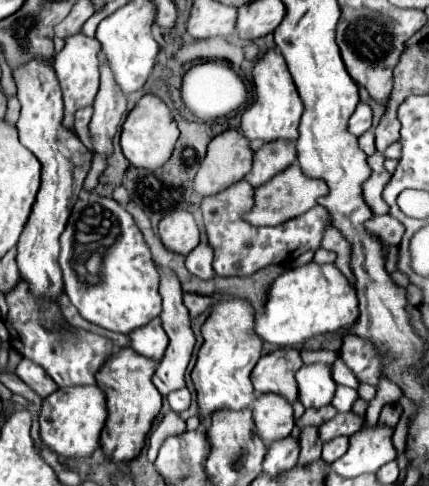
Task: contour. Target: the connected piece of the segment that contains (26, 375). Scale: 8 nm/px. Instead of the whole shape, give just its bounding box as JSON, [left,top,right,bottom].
[16,358,58,398]

